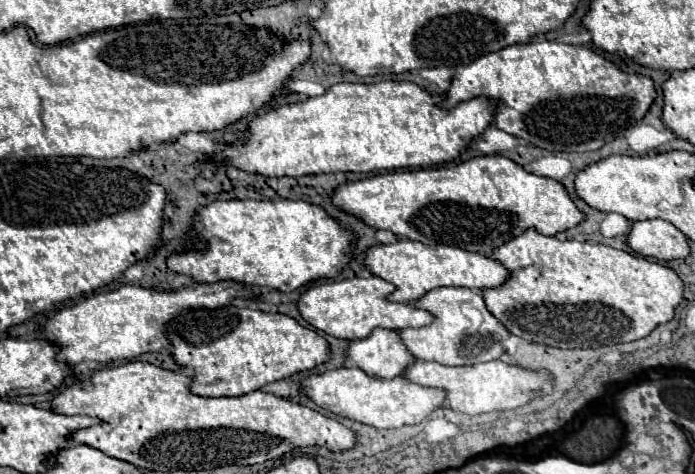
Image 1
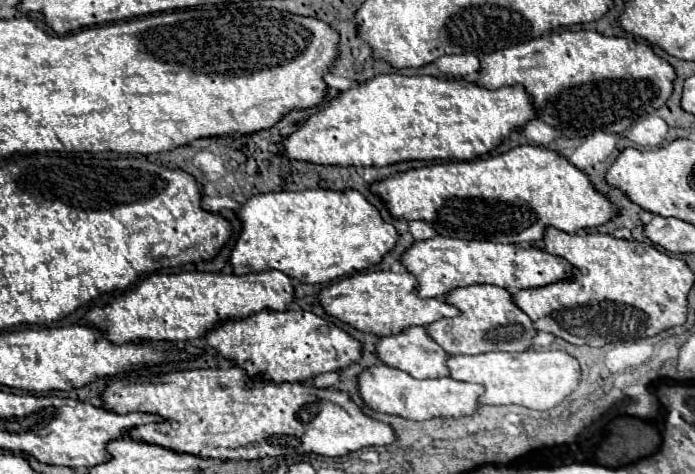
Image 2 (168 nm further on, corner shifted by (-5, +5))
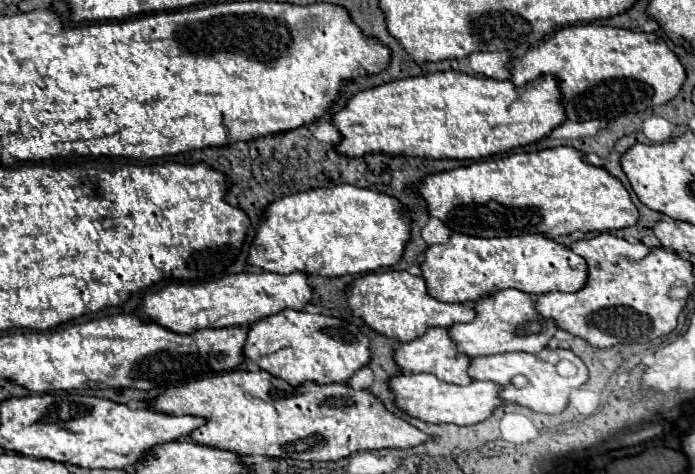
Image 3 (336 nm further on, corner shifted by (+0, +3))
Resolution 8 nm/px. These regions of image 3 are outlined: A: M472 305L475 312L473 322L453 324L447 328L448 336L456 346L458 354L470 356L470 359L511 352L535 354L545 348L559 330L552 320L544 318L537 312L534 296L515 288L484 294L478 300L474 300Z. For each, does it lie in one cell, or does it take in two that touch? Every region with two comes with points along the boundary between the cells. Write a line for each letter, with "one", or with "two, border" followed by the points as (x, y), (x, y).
A: one

